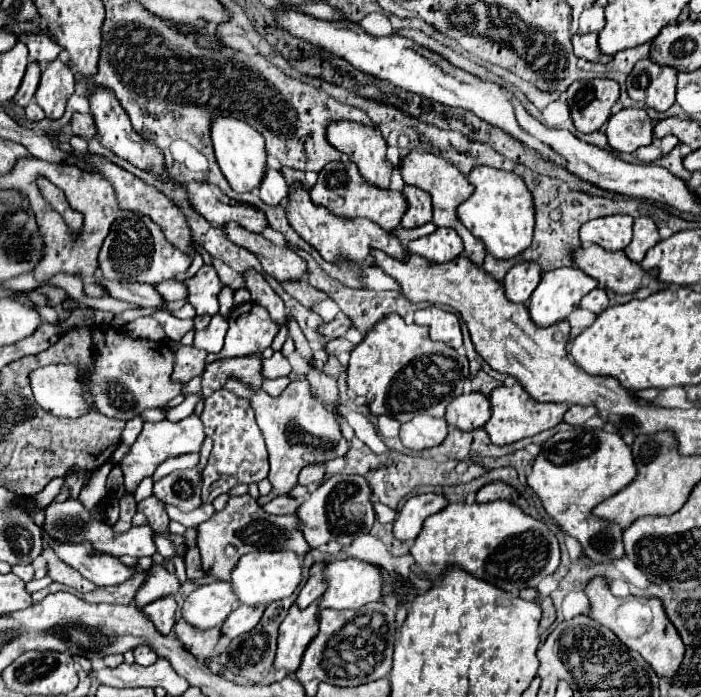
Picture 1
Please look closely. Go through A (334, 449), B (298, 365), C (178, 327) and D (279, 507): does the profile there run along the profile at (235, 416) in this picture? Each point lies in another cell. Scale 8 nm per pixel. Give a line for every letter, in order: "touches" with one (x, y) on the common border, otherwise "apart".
A: touches (256, 423)
B: apart
C: apart
D: apart

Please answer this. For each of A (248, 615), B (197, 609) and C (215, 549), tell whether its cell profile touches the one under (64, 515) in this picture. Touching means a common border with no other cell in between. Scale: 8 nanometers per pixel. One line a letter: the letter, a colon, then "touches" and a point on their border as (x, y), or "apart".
A: apart
B: apart
C: apart

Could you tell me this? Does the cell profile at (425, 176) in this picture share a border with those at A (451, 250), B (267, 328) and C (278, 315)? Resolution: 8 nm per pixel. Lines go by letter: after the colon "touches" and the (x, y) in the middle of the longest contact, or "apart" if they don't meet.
A: touches (456, 233)
B: apart
C: apart

